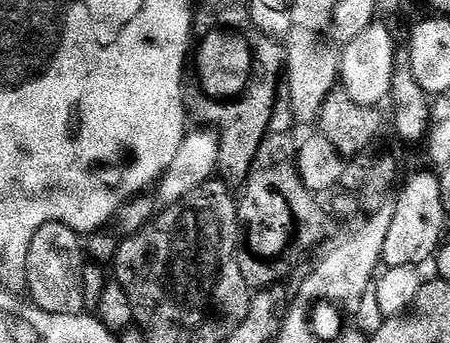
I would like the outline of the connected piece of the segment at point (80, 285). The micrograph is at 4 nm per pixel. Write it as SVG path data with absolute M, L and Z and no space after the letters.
M49 222L32 236L26 265L26 290L33 305L49 314L81 314L86 310L84 300L84 242L78 231L59 222Z

